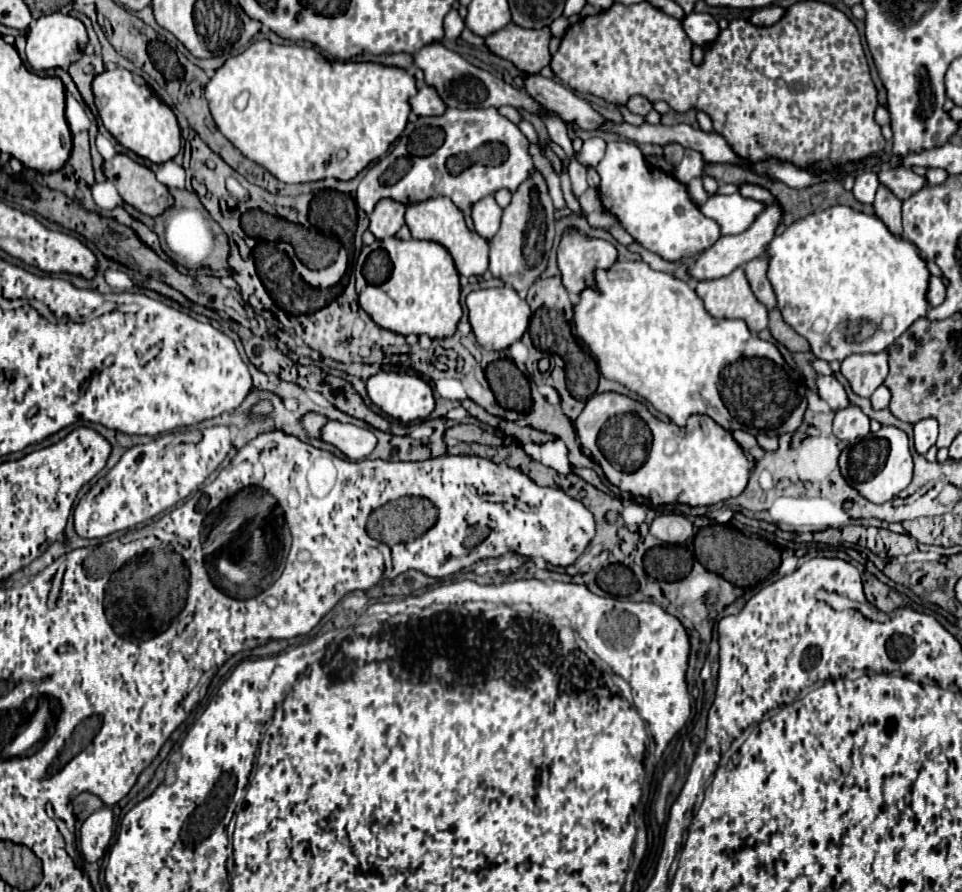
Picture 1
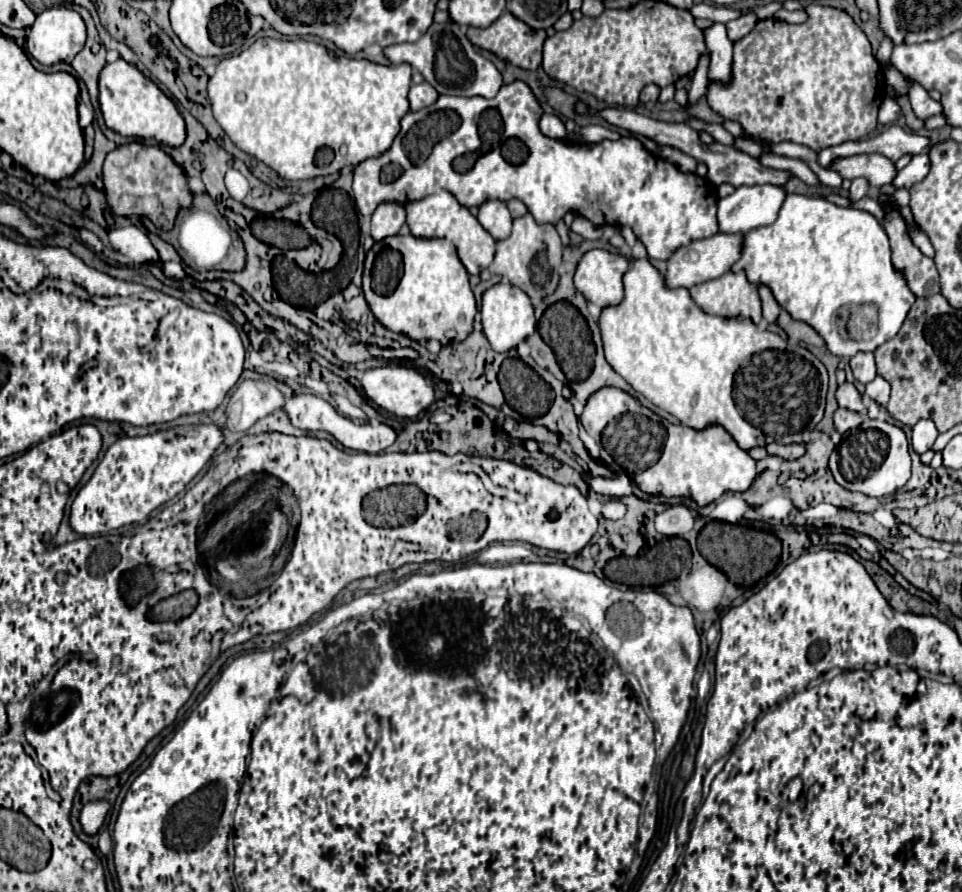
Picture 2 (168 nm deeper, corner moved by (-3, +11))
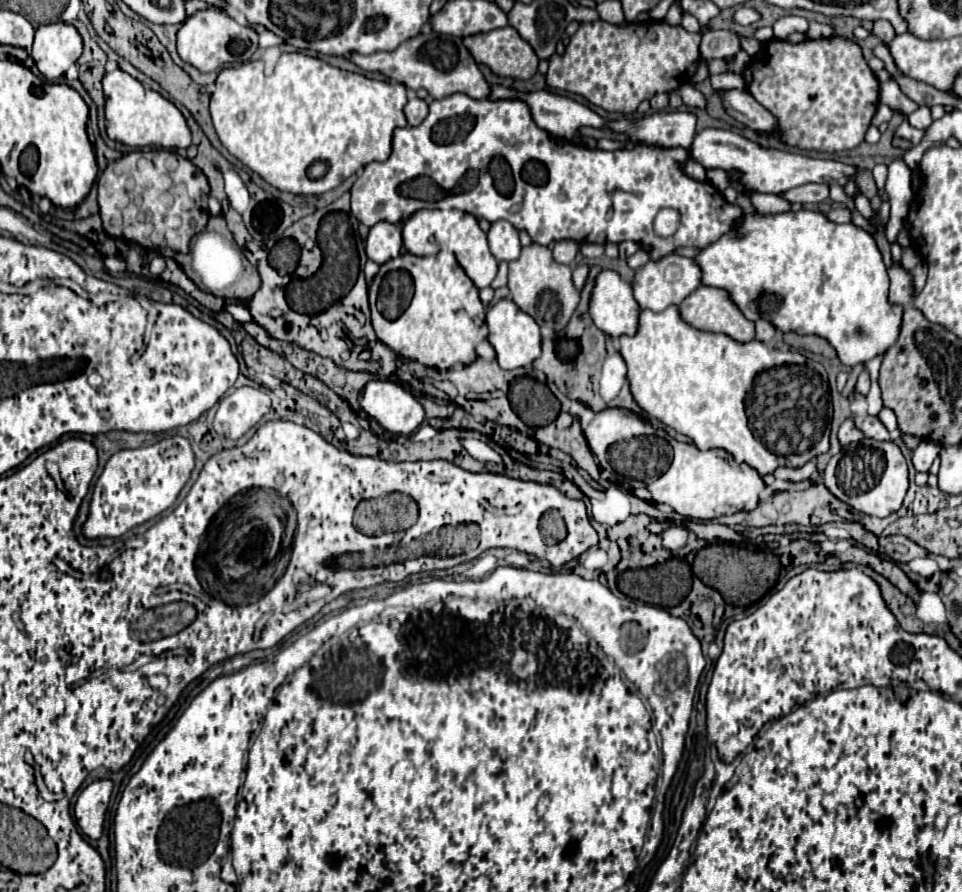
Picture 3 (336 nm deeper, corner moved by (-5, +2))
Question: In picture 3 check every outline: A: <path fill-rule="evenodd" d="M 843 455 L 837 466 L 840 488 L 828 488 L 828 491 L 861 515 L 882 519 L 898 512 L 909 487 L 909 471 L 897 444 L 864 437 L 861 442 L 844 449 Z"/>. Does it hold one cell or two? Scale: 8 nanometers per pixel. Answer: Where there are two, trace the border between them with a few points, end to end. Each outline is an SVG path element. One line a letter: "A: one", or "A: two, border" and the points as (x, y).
A: one

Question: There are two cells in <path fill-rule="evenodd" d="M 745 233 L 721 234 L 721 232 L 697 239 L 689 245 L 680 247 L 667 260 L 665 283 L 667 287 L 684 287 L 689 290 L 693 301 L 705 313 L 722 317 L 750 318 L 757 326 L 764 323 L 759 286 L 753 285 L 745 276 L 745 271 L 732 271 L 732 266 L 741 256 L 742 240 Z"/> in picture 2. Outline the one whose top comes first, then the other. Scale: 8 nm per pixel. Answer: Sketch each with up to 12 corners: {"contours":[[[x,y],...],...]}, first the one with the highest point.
{"contours":[[[745,233],[697,239],[667,260],[667,287],[731,271]],[[731,270],[693,286],[705,313],[764,320],[758,289]]]}

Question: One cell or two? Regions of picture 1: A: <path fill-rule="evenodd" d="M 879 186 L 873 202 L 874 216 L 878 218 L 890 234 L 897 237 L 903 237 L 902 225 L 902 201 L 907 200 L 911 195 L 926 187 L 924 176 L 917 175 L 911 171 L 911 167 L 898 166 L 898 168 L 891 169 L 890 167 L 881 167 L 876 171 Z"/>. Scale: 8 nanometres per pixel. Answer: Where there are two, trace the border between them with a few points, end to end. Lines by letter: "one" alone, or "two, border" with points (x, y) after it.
A: two, border (880, 185), (883, 185), (901, 201)

